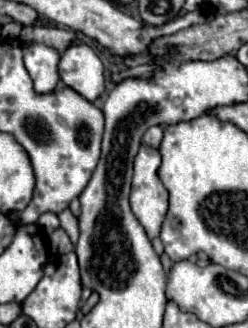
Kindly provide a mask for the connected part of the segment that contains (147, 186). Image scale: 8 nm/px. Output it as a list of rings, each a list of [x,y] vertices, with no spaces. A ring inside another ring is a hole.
[[[142,144],[140,156],[134,158],[134,178],[130,204],[132,206],[148,206],[148,238],[156,238],[160,234],[160,226],[164,214],[168,210],[168,192],[164,190],[158,178],[160,152],[152,146]]]

